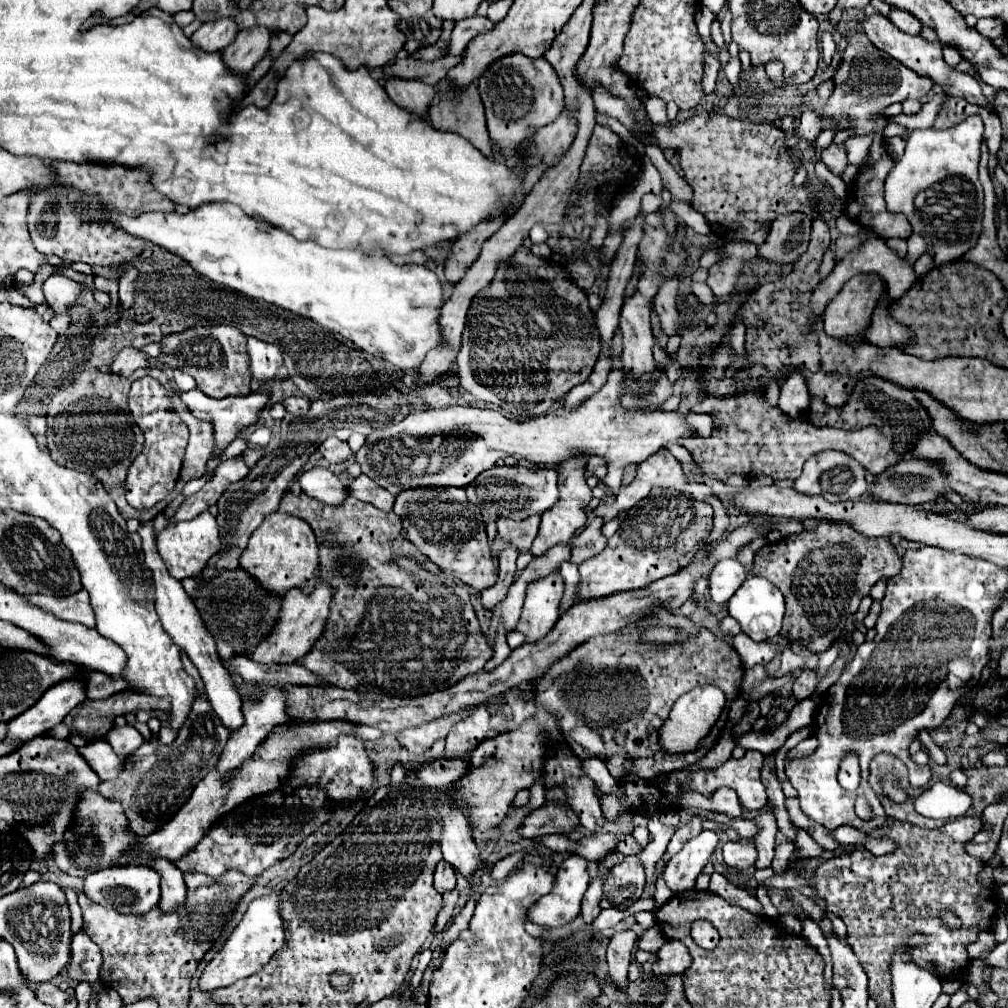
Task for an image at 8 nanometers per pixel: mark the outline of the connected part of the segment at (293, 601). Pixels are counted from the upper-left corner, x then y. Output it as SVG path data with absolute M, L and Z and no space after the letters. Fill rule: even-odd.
M323 579L315 581L315 587L313 587L311 593L305 593L299 587L297 589L289 589L285 599L283 599L279 621L277 621L273 633L253 651L253 655L251 655L253 661L285 665L285 663L291 663L291 661L297 661L297 659L305 657L311 651L311 647L315 645L315 641L325 631L331 597L333 597L333 587L327 581L323 581Z

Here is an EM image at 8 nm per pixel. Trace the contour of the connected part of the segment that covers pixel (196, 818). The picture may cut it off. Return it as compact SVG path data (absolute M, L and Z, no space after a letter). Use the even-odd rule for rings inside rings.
M313 721L313 723L303 723L297 727L291 727L291 723L277 727L275 733L269 735L269 739L265 739L265 743L259 745L255 755L249 761L245 761L241 767L237 767L235 771L219 775L215 769L211 769L197 783L191 799L187 799L187 803L177 811L177 815L173 815L171 821L167 821L163 827L159 827L159 831L153 831L151 835L135 837L131 847L119 859L115 859L113 865L117 865L117 867L151 865L155 859L167 859L167 861L175 863L177 859L187 855L215 827L215 823L223 815L231 813L235 807L239 807L241 803L245 803L251 797L275 791L279 787L281 779L285 779L289 775L291 759L295 755L299 755L307 749L313 749L313 747L335 745L337 735L341 735L341 733L351 733L351 723L347 723L347 721Z

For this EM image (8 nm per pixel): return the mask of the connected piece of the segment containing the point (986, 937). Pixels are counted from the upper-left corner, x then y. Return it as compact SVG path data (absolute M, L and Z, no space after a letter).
M987 931L987 933L979 935L979 939L977 939L971 947L967 947L967 951L969 951L971 959L977 959L977 957L981 957L983 951L993 949L993 947L995 947L995 945L993 945L993 931Z

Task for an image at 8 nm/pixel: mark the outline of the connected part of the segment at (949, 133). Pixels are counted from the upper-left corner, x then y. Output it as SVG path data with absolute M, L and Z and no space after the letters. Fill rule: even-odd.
M977 113L947 129L915 129L909 133L903 157L885 179L887 209L907 215L913 233L925 237L935 265L959 259L977 245L981 235L983 187L977 175L981 141L983 121Z

